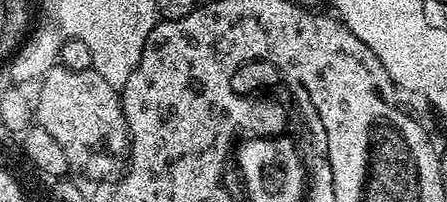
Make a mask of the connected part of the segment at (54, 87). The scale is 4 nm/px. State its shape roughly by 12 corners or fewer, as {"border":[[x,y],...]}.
{"border":[[94,68],[49,69],[38,127],[91,182],[129,159],[123,102]]}

